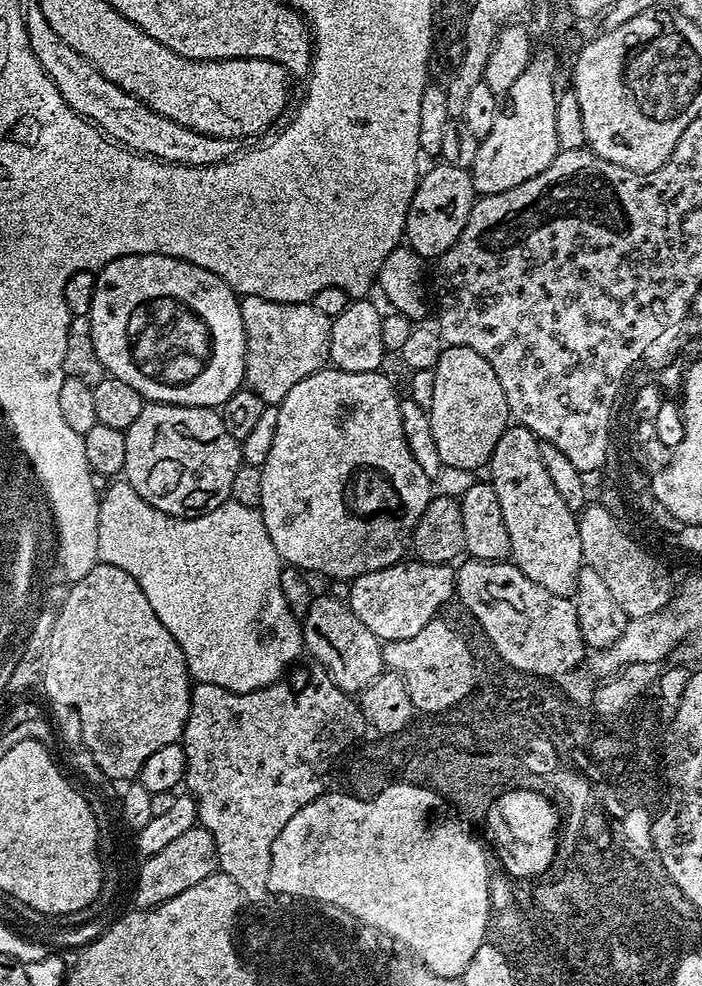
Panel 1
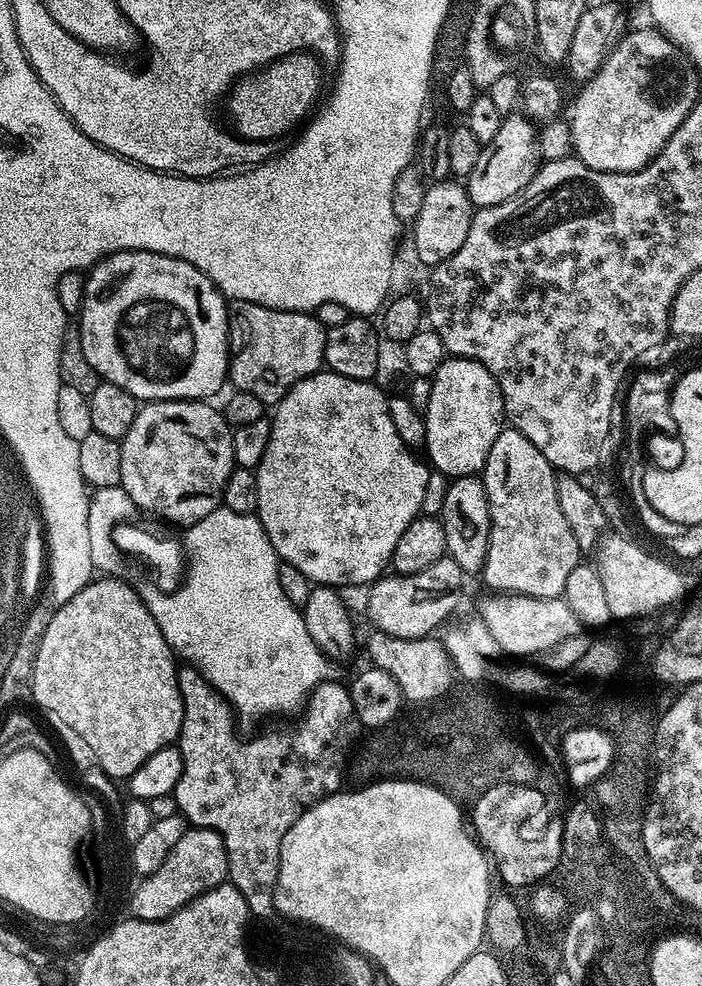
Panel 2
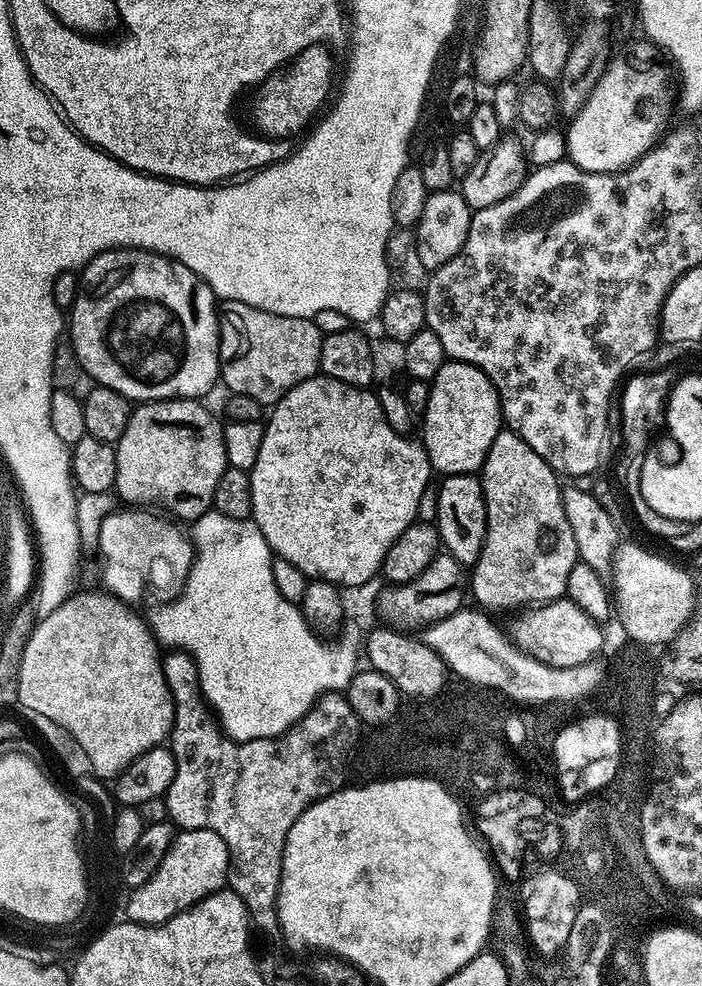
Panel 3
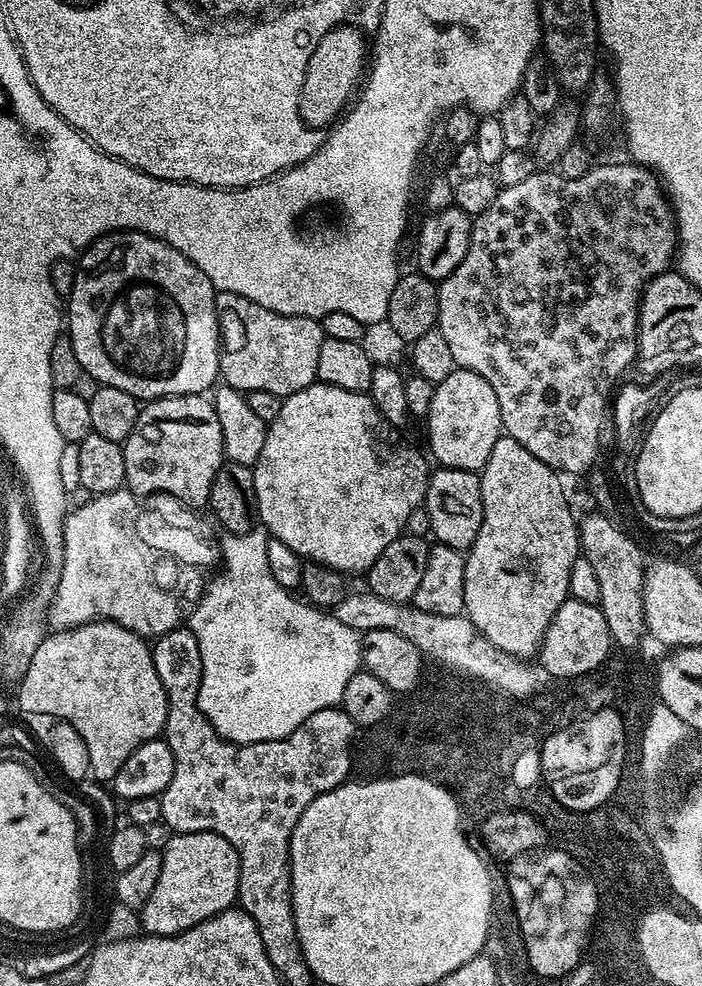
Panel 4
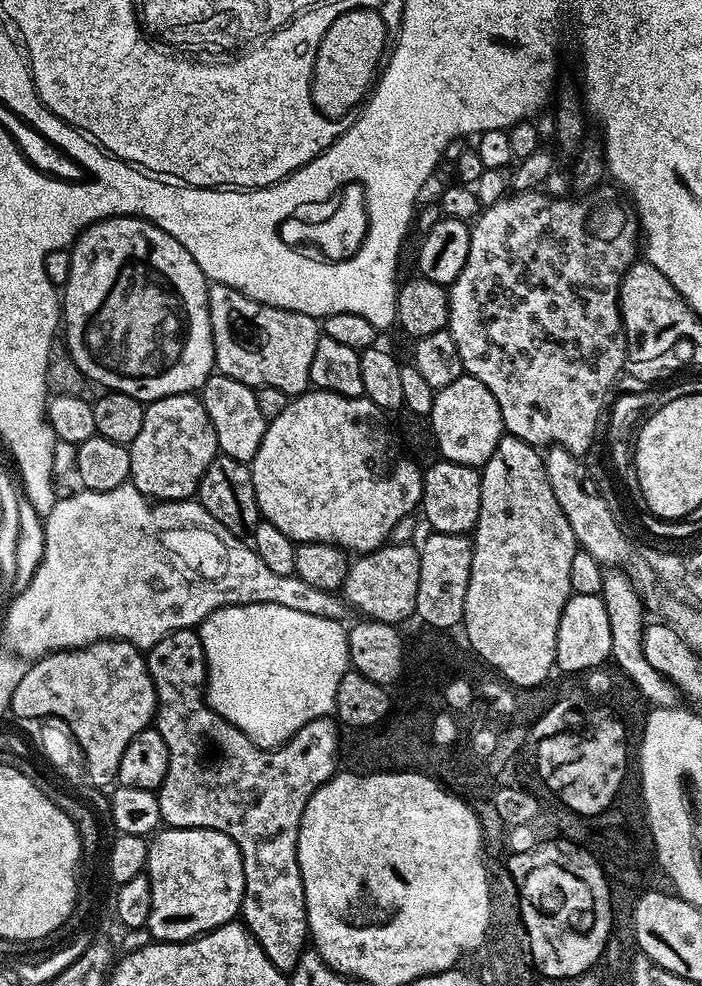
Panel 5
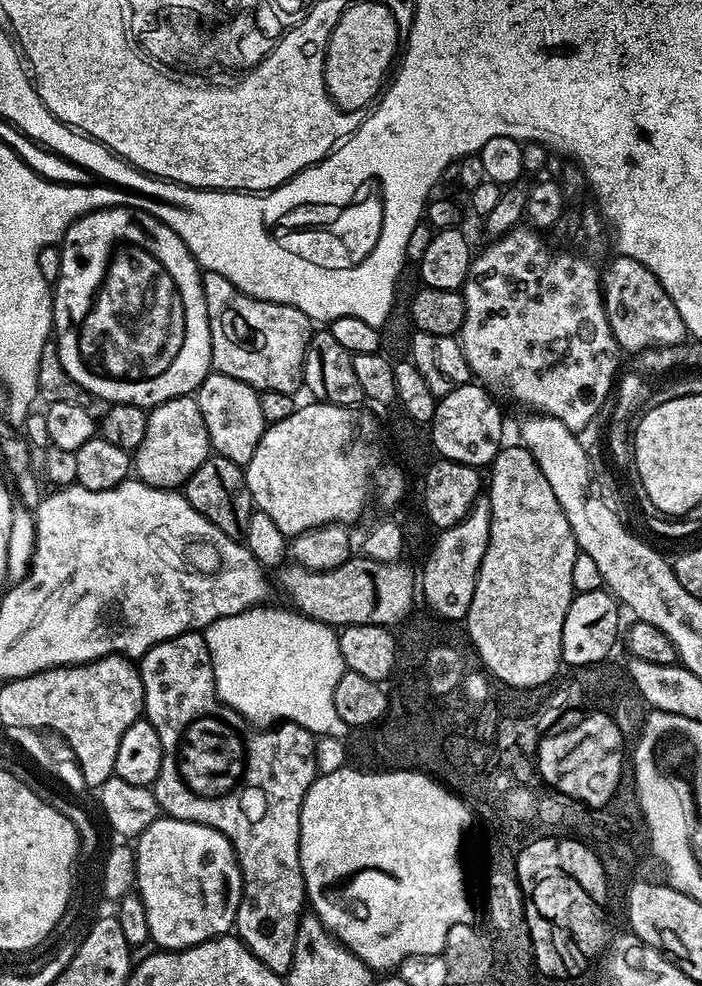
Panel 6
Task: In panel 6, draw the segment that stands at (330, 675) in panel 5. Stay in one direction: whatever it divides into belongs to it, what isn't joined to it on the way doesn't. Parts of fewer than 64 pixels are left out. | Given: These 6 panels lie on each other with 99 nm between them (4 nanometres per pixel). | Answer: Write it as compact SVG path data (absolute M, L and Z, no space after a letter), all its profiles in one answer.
M268 607L247 608L233 616L218 618L211 626L203 629L202 635L212 659L218 698L252 726L287 722L302 726L320 738L347 737L348 724L342 722L342 718L338 718L338 710L334 710L334 686L338 686L338 678L342 678L346 671L337 629L294 610L282 612L278 608Z

